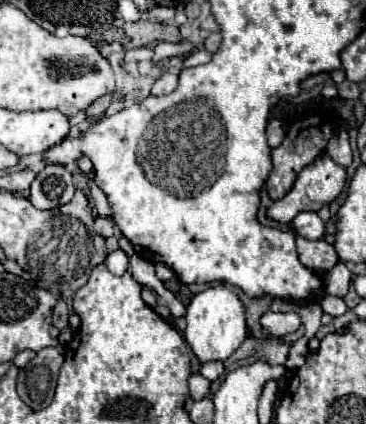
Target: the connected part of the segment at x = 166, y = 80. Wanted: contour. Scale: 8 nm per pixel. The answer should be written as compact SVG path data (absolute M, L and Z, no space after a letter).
M168 70L168 72L162 72L162 76L154 82L152 86L152 94L154 96L164 96L164 94L170 94L176 90L176 84L178 84L178 74L174 70Z

